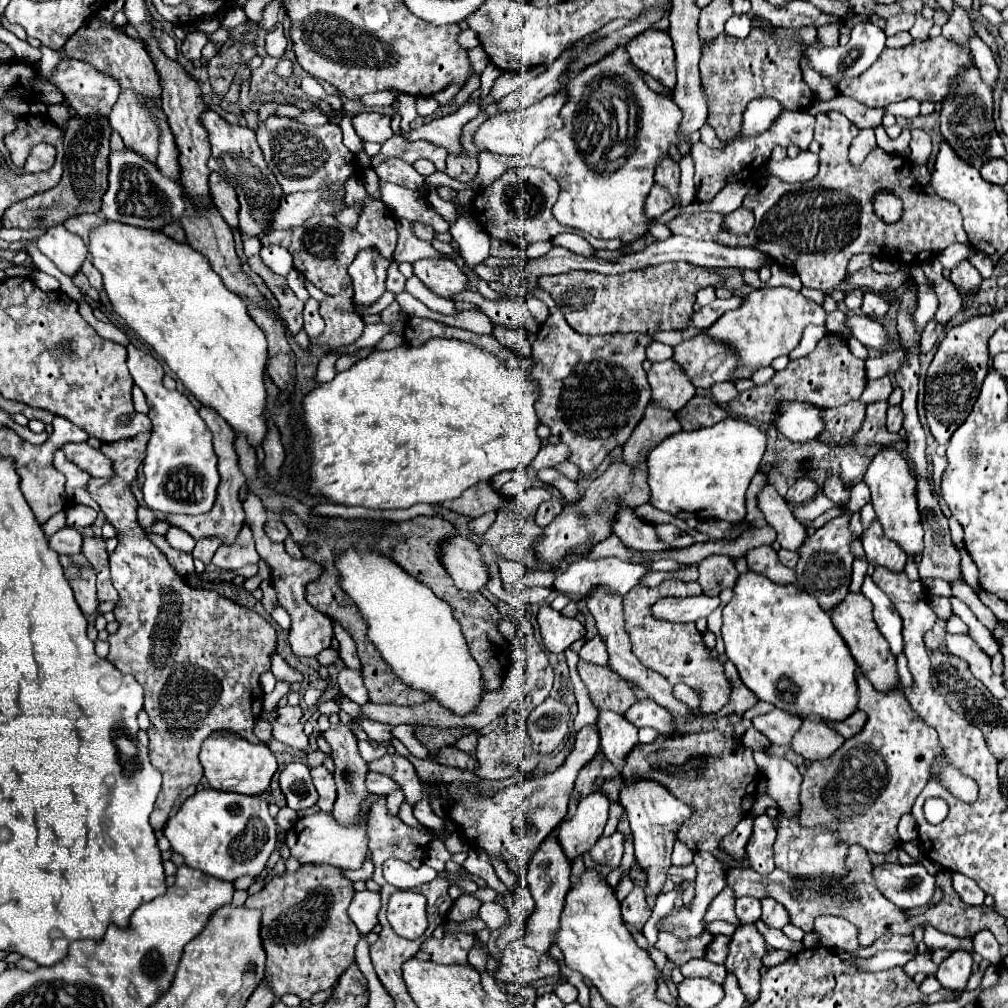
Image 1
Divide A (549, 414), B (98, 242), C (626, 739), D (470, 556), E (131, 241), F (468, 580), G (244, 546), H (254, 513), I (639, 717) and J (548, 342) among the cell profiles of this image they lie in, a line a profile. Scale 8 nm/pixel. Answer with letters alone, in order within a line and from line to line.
A J
B E
C
D F
G
H
I

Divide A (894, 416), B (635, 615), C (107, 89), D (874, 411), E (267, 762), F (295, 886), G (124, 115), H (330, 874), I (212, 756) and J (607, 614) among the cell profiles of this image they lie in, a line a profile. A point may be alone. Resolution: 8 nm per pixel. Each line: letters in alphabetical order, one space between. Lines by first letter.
A
B
C
D
E I
F H
G
J

